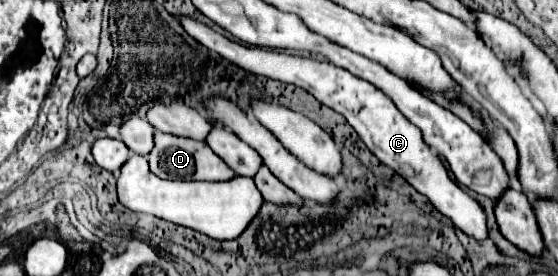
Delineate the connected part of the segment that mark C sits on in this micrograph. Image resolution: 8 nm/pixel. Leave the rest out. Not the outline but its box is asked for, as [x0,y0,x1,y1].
[179,18,487,238]

